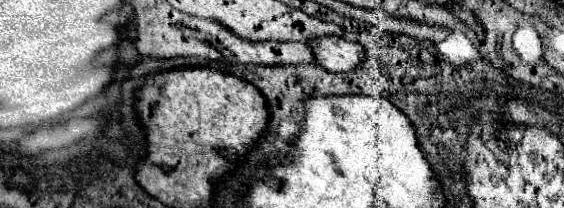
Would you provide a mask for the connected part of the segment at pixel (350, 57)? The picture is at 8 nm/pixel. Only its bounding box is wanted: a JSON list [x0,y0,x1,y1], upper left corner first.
[308,35,366,71]

